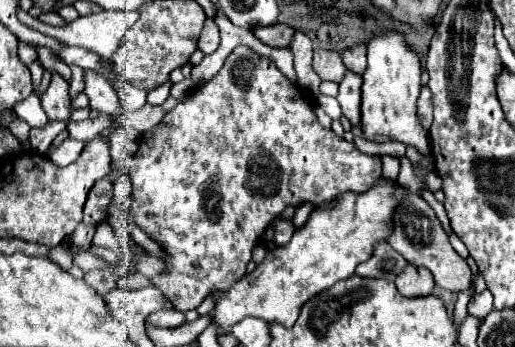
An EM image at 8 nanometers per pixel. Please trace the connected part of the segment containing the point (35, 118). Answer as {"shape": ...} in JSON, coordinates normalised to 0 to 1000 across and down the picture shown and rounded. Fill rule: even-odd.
{"shape":[[[56,274],[52,285],[45,285],[41,297],[33,297],[33,331],[41,343],[49,343],[60,366],[83,366],[91,360],[91,331],[76,297],[72,274]]]}

